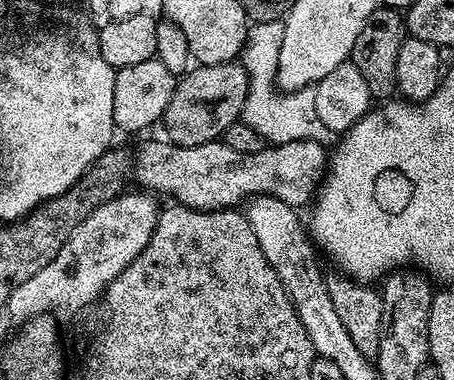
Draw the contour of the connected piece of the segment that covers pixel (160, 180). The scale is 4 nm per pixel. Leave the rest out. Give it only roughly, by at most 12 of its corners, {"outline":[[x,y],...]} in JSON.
{"outline":[[316,139],[135,151],[135,179],[200,211],[255,195],[301,209],[327,170]]}

